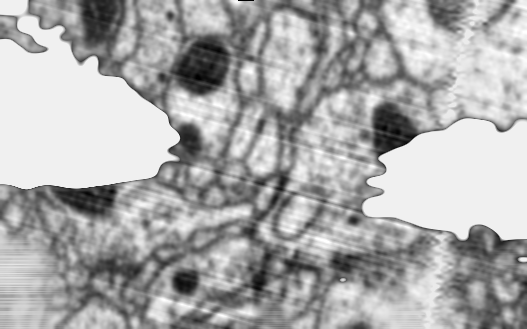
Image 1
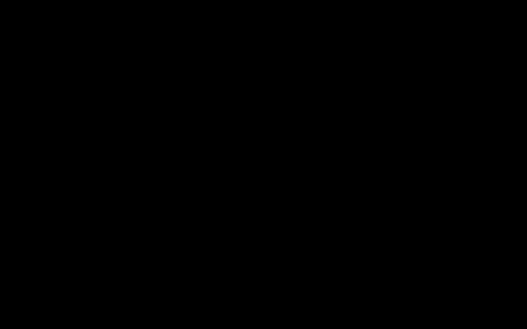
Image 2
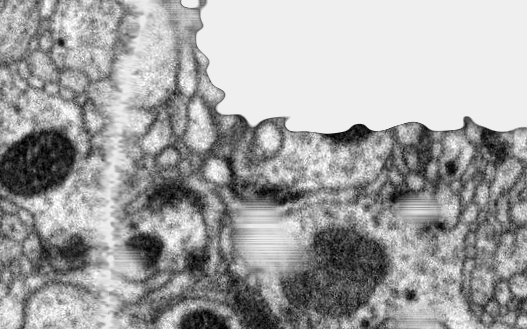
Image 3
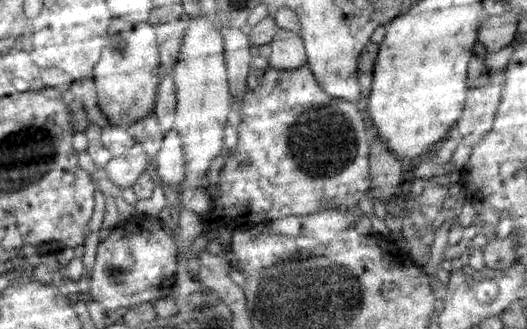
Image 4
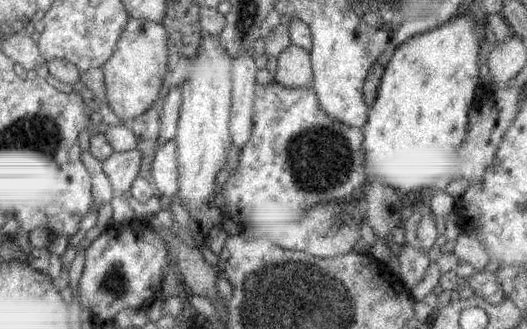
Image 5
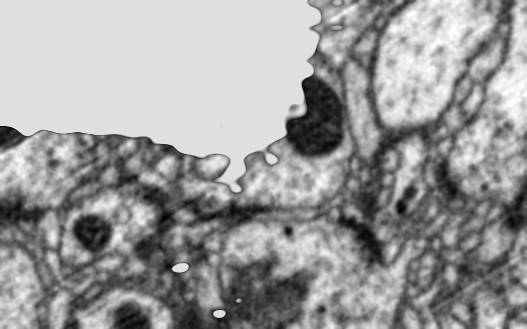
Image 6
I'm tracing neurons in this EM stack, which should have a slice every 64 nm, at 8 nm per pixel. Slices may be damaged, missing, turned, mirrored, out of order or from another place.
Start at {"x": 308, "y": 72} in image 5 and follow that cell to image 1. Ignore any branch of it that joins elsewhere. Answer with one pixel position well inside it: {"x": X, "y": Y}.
{"x": 380, "y": 63}

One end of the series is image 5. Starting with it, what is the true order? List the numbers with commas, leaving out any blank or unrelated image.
5, 4, 3, 6, 1

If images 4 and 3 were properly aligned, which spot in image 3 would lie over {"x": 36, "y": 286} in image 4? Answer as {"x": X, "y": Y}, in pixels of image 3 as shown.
{"x": 62, "y": 284}

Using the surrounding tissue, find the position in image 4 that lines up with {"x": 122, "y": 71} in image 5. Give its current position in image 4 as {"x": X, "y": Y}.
{"x": 115, "y": 72}

